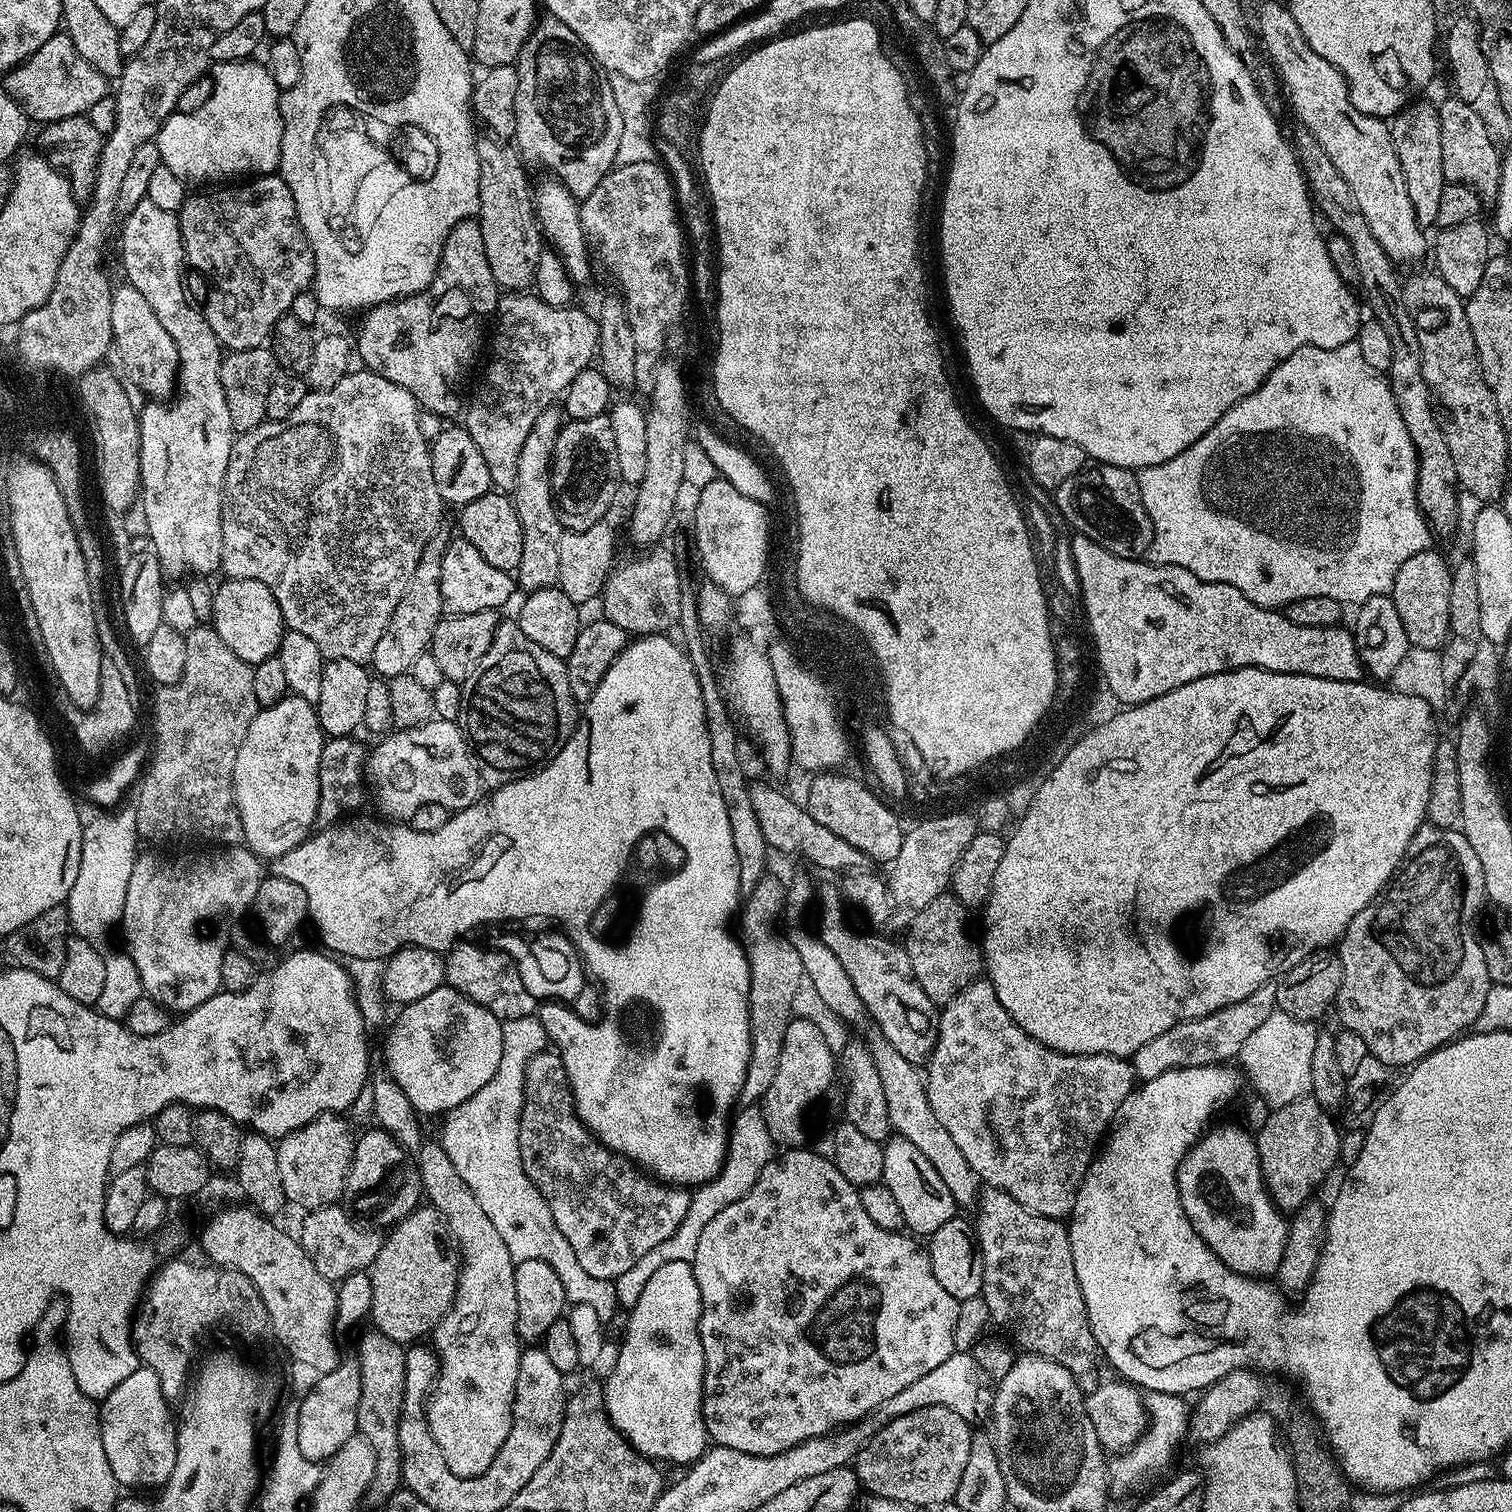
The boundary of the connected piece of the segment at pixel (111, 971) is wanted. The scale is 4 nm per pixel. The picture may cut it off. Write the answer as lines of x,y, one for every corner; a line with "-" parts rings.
132,806
123,808
109,811
109,816
96,816
84,824
78,878
74,878
74,886
70,886
66,901
71,931
82,939
89,940
106,962
106,982
102,989
102,998
98,998
95,1007
112,1020
127,1017
130,1006
142,994
140,975
134,962
128,957
127,951
116,952
112,945
112,939
115,936
117,939
118,929
124,918
126,882
130,882
130,870
134,870
138,855
136,809

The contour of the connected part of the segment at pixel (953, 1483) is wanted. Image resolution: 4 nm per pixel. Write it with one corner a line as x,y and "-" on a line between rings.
926,1406
902,1418
894,1418
890,1423
879,1428
868,1439
868,1444
857,1454
854,1461
856,1477
865,1493
881,1496
894,1502
912,1504
917,1510
935,1509
937,1504
947,1504
953,1499
962,1479
962,1472
971,1454
971,1438
974,1428
969,1421
962,1419
954,1410
946,1406

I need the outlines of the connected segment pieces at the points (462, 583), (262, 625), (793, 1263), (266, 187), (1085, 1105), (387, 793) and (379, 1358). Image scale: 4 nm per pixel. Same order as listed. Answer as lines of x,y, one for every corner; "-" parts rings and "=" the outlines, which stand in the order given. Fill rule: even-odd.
463,538
449,539
444,546
442,558
442,606
444,612
450,616
458,614
474,614
478,610
500,610
500,607
512,596
512,591
517,591
518,585
513,573
498,570
498,566
490,566
474,546
=
224,578
221,581
220,585
215,585
212,593
210,621
218,638
222,638
222,642
226,642
226,646
230,646
230,650
234,650
238,658
242,658
242,662
253,666
277,655
286,625
278,606
278,598
270,594
270,586
254,578
=
792,1146
784,1153
773,1155
772,1160
764,1169
762,1174
758,1174
758,1182
754,1182
754,1186
742,1198
738,1198
738,1202
730,1202
730,1206
726,1206
726,1210
722,1210
714,1217
711,1222
706,1222
706,1230
702,1230
702,1238
698,1238
698,1250
694,1250
694,1258
690,1261
694,1270
694,1278
698,1282
698,1290
702,1298
702,1310
700,1311
700,1341
702,1342
702,1350
704,1351
704,1405
702,1406
702,1414
706,1422
706,1430
708,1431
708,1439
713,1445
729,1448
730,1450
742,1450
742,1454
754,1454
755,1456
769,1456
770,1454
782,1454
786,1450
790,1450
794,1446
798,1446
807,1440
813,1440
818,1436
825,1436
833,1433
841,1426
846,1426
863,1419
869,1412
880,1408
882,1402
886,1402
890,1398
894,1398
894,1394
910,1386
910,1382
922,1378
922,1374
926,1374
930,1370
935,1370
938,1366
942,1366
942,1362
946,1362
946,1358
950,1358
953,1352
957,1351
956,1346
956,1327
958,1326
958,1314
960,1313
960,1301
954,1299
942,1285
939,1284
938,1278
934,1278
934,1270
930,1266
930,1258
927,1251
923,1247
920,1248
915,1244
917,1241
911,1235
905,1234
903,1231
887,1232
882,1230
882,1226
877,1226
871,1218
866,1214
866,1209
862,1206
862,1198
858,1191
857,1185
852,1184
846,1178
842,1178
842,1174
837,1170
836,1165
832,1163
827,1155
819,1156
816,1152
807,1152
807,1147
=
278,174
257,175
230,186
216,186
213,192
190,194
178,213
184,255
190,268
204,276
208,297
202,311
210,330
218,338
221,349
228,352
262,348
269,343
278,318
289,315
294,298
309,291
316,273
310,242
296,221
294,194
=
987,978
973,980
953,1000
949,1000
939,1009
936,1044
932,1047
932,1054
926,1061
926,1087
930,1110
934,1110
934,1118
938,1118
938,1122
942,1122
942,1126
946,1126
950,1138
954,1138
958,1150
962,1150
966,1162
970,1162
977,1177
987,1187
997,1188
1010,1194
1010,1198
1014,1198
1034,1214
1045,1216
1051,1220
1060,1220
1071,1213
1080,1183
1086,1170
1092,1165
1098,1145
1105,1133
1109,1131
1118,1106
1122,1106
1122,1102
1131,1094
1136,1083
1136,1070
1123,1056
1107,1056
1107,1054
1071,1056
1065,1052
1055,1052
1053,1048
1047,1048
1042,1042
1030,1038
1030,1034
1026,1034
1026,1030
1022,1030
1022,1026
1015,1024
1010,1018
1010,1014
1006,1014
1006,1006
1002,1006
1002,1002
998,1002
998,994
994,994
994,986
=
433,718
428,724
417,728
393,730
377,744
380,745
373,752
371,749
367,753
364,774
371,791
372,788
376,791
377,806
388,815
385,817
396,822
408,822
418,806
437,804
446,806
449,810
459,810
468,808
481,799
482,781
480,772
476,769
476,759
472,756
472,749
465,740
463,731
453,721
=
375,1330
360,1336
354,1359
360,1365
362,1398
358,1404
356,1431
374,1446
376,1473
368,1484
367,1503
383,1506
402,1484
400,1474
400,1447
398,1446
398,1422
402,1414
402,1398
406,1390
405,1345
386,1338
386,1334

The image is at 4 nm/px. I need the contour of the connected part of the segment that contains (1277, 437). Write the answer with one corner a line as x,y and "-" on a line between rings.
1355,342
1337,348
1302,346
1279,364
1264,379
1262,386
1254,390
1254,394
1242,398
1242,402
1226,410
1226,414
1222,414
1222,418
1218,418
1215,426
1206,430
1198,442
1182,450
1182,454
1173,460
1158,462
1136,472
1142,506
1146,506
1154,530
1154,538
1146,556
1153,564
1182,566
1206,582
1222,582
1234,586
1242,590
1250,602
1263,608
1284,610
1302,598
1334,598
1342,606
1359,606
1366,602
1366,598
1389,595
1398,574
1398,566
1402,566
1406,558
1414,558
1414,554
1427,552
1433,547
1434,533
1416,500
1417,474
1416,447
1414,442
1410,442
1402,414
1398,414
1392,387
1381,373
1366,366
1366,358
1362,358
1362,350
1358,350

